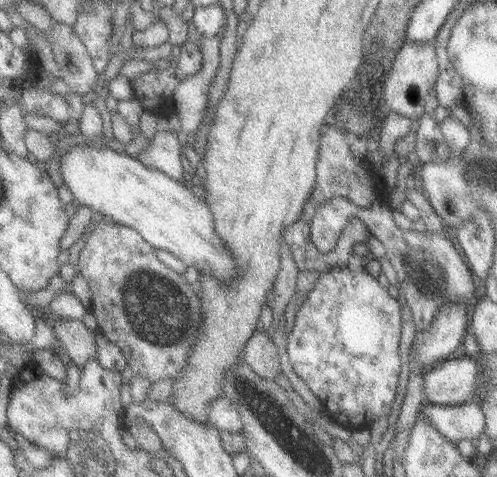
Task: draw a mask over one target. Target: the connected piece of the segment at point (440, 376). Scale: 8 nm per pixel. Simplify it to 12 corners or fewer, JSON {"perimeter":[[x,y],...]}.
{"perimeter":[[444,361],[423,375],[423,402],[475,400],[479,363]]}

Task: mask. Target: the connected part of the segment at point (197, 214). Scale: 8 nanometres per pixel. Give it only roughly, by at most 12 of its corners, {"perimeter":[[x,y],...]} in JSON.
{"perimeter":[[89,142],[73,202],[222,285],[236,273],[197,190]]}

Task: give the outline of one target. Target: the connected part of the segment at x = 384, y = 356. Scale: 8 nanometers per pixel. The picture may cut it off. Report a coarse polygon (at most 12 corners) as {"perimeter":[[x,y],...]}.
{"perimeter":[[321,272],[288,363],[337,425],[389,414],[399,302]]}

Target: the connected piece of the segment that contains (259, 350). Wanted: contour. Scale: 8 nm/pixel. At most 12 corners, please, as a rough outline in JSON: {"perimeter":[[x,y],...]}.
{"perimeter":[[266,332],[247,339],[242,362],[259,379],[280,375],[277,351]]}

